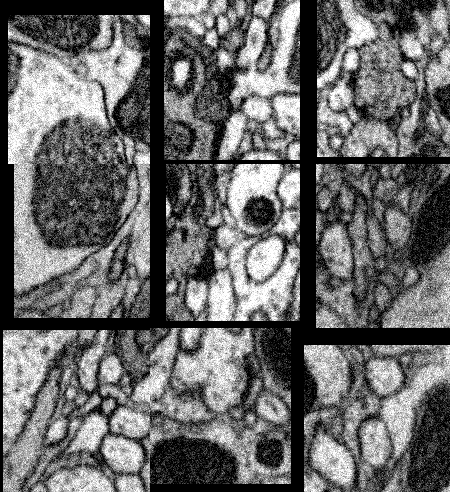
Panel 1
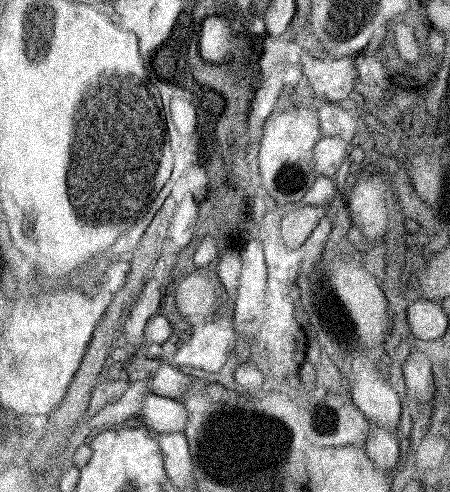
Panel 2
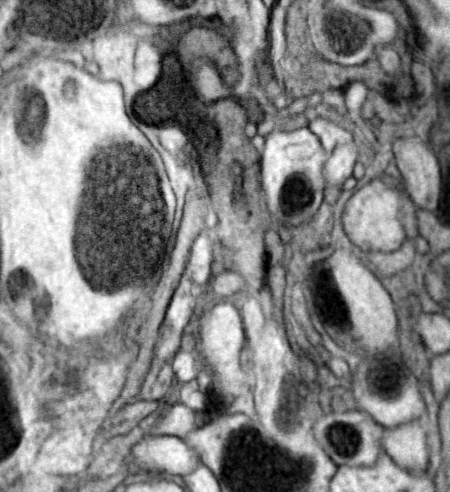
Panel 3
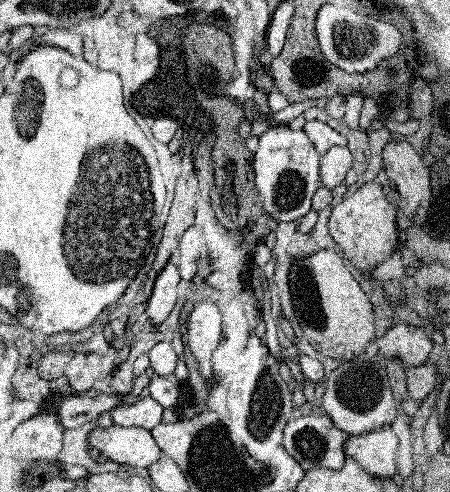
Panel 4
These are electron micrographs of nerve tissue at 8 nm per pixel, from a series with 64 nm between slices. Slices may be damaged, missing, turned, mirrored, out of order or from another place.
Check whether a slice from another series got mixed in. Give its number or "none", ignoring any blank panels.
none

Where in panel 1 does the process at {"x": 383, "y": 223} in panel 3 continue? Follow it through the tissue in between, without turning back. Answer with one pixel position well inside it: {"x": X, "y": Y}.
{"x": 337, "y": 256}

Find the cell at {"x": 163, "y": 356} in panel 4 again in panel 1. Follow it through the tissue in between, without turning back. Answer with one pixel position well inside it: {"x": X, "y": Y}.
{"x": 111, "y": 370}

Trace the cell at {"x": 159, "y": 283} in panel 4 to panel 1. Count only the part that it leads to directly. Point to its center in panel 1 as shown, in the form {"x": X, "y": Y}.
{"x": 88, "y": 365}

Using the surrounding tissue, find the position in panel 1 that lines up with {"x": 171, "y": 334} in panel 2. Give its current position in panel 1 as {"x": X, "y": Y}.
{"x": 126, "y": 373}

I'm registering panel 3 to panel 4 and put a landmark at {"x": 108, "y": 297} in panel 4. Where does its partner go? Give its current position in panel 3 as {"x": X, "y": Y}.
{"x": 127, "y": 307}

